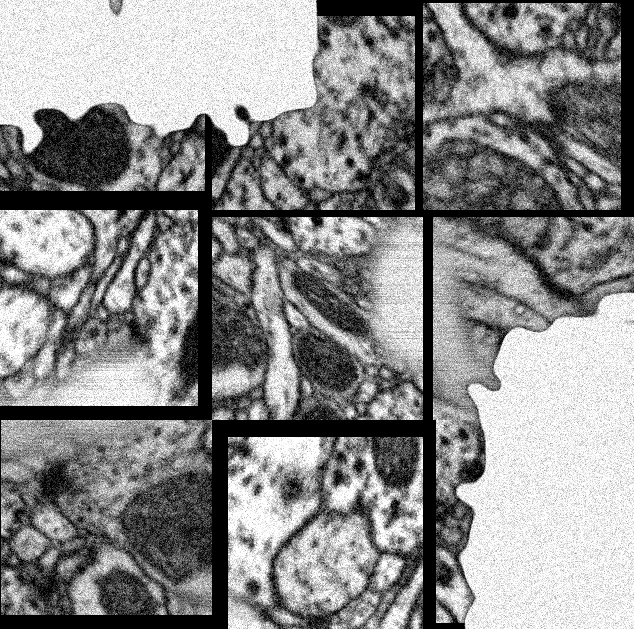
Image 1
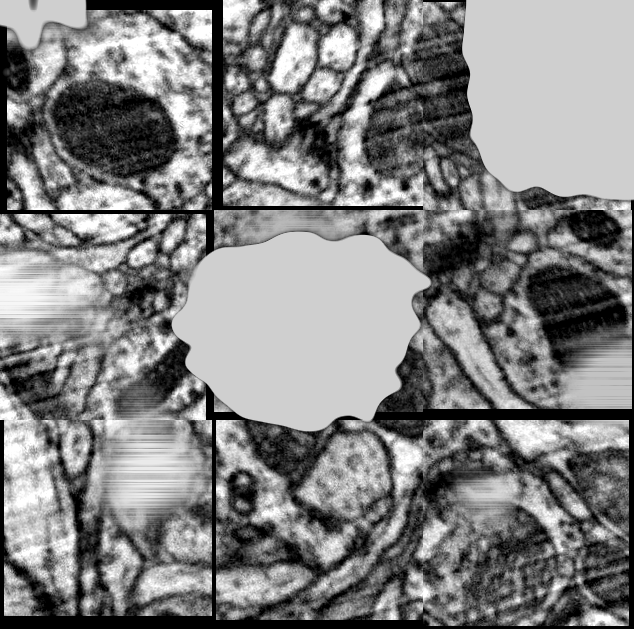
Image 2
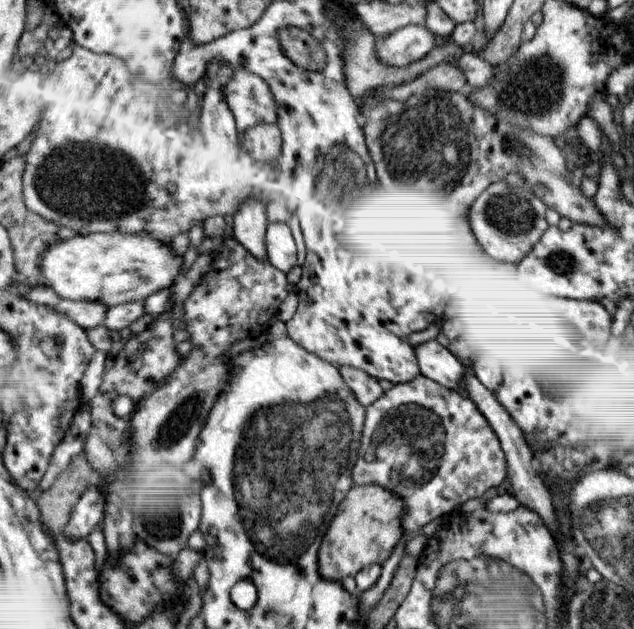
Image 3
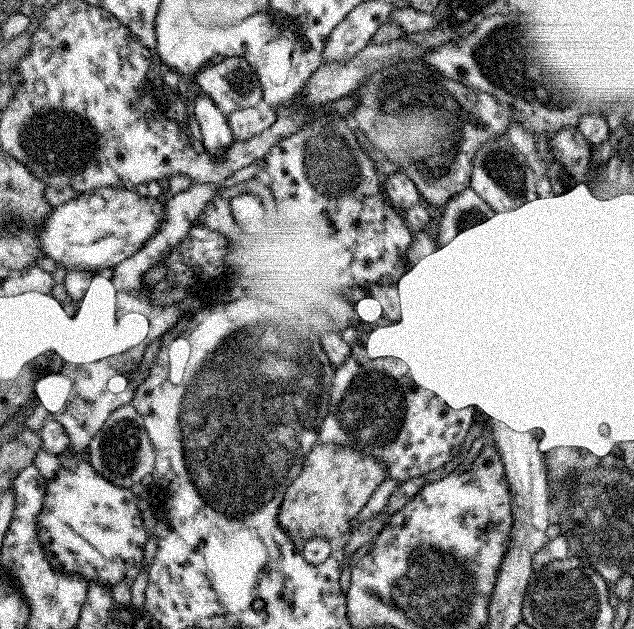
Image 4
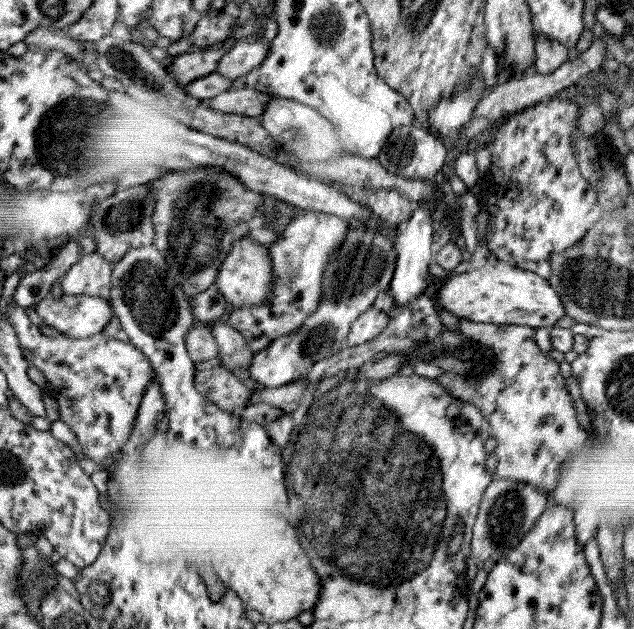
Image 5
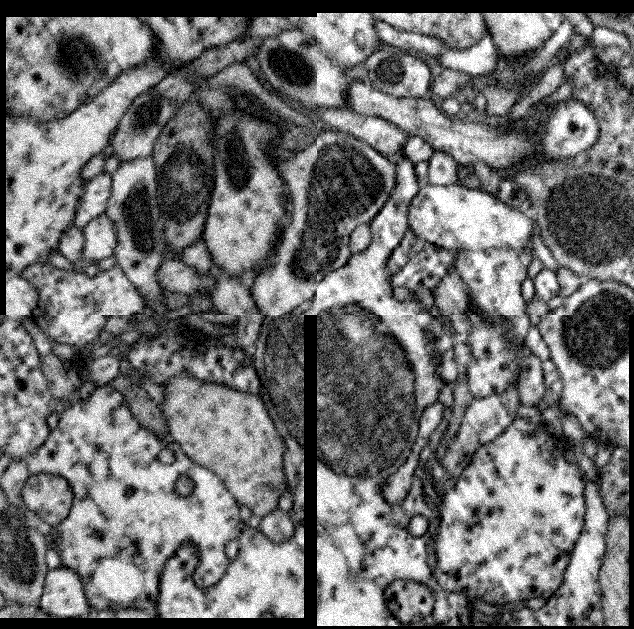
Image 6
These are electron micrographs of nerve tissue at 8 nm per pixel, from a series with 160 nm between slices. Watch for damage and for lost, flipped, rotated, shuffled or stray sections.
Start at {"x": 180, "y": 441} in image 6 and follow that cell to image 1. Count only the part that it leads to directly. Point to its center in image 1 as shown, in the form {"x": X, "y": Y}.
{"x": 319, "y": 573}

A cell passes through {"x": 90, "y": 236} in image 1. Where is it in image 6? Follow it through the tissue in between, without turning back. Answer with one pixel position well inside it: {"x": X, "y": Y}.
{"x": 457, "y": 219}

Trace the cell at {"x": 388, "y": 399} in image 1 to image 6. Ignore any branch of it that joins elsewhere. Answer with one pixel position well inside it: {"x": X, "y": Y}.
{"x": 99, "y": 241}

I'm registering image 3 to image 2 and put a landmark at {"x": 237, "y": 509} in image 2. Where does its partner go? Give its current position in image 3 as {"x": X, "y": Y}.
{"x": 236, "y": 600}

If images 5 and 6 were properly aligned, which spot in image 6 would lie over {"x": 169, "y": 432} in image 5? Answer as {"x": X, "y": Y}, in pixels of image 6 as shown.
{"x": 140, "y": 334}

